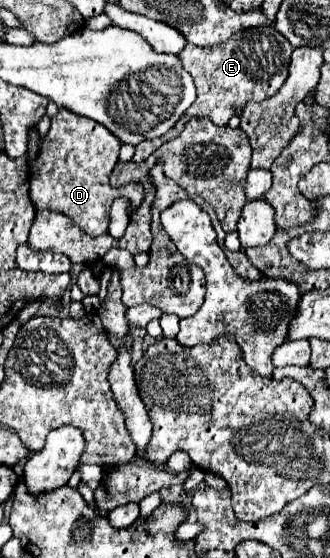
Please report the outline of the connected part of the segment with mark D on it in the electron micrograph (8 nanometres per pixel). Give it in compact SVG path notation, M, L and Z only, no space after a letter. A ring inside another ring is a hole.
M61 109L61 113L51 119L51 129L41 141L41 151L35 161L37 173L31 175L29 197L35 209L51 209L67 215L89 237L107 233L109 205L115 197L127 197L131 201L131 209L143 201L141 185L125 185L119 189L109 185L109 175L117 163L119 149L119 139L113 133L107 133L107 127L85 117L75 117L75 113Z

